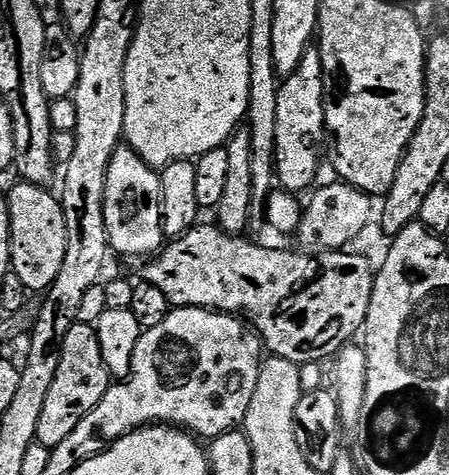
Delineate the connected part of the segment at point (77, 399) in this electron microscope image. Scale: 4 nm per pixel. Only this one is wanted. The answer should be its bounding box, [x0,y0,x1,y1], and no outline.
[37,321,112,448]

